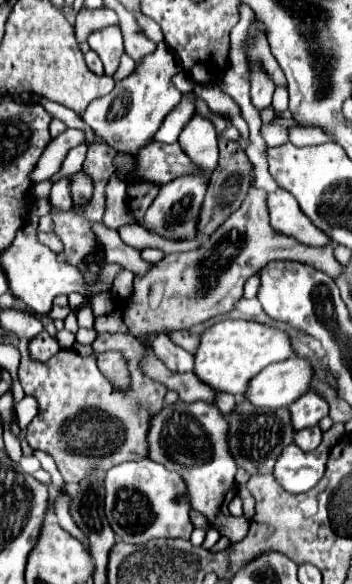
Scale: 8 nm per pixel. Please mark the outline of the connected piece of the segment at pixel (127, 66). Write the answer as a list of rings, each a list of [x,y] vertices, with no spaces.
[[[124,55],[124,57],[122,57],[122,61],[120,61],[120,67],[116,69],[116,73],[114,73],[112,77],[114,77],[116,81],[120,81],[120,79],[128,77],[128,75],[134,71],[134,67],[136,67],[136,65],[134,65],[134,61],[132,61],[128,55]]]

